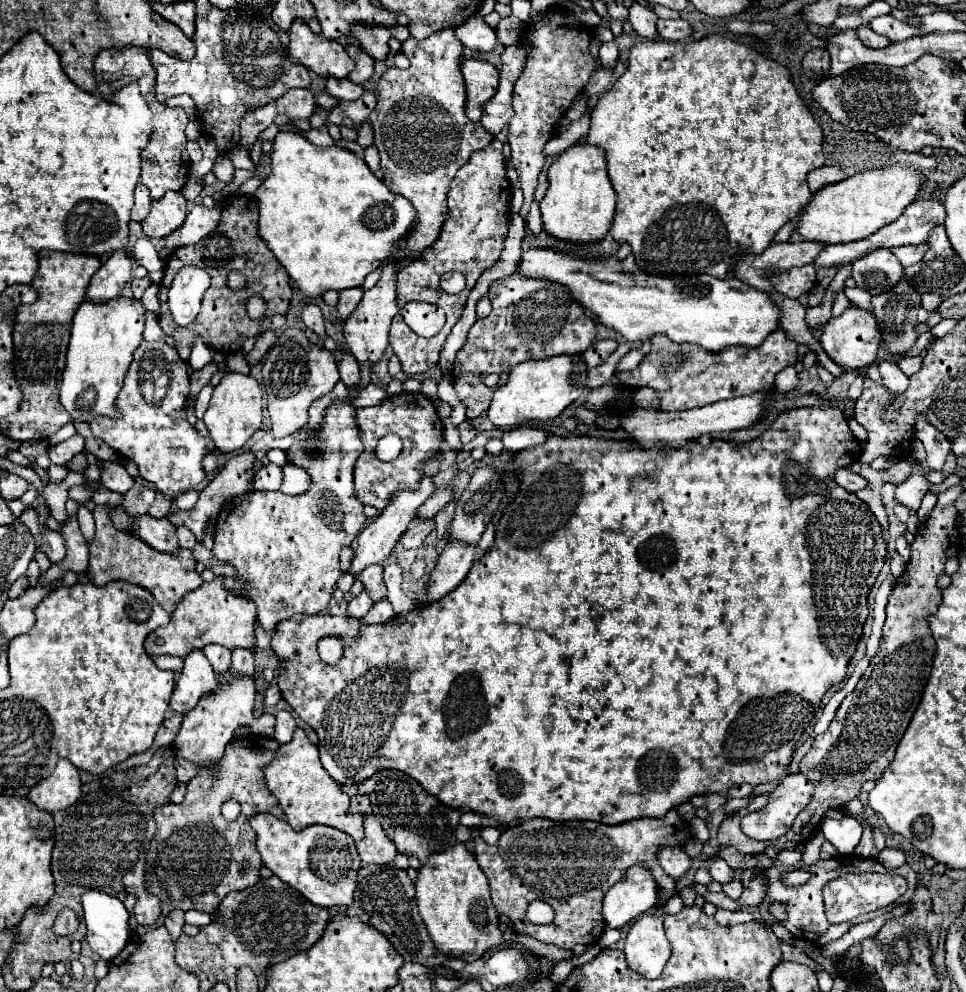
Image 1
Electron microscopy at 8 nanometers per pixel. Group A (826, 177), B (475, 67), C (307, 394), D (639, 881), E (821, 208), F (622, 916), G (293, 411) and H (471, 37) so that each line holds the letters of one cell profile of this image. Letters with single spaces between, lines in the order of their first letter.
A
B
C G
D F
E
H

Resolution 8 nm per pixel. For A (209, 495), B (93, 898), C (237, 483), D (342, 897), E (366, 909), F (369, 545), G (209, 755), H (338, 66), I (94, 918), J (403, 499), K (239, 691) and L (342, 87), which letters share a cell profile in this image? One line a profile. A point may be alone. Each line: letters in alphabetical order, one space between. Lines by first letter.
A C
B I
D
E
F J
G K
H
L

